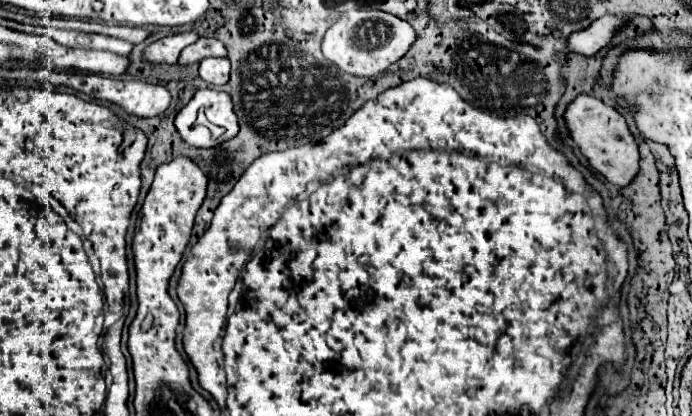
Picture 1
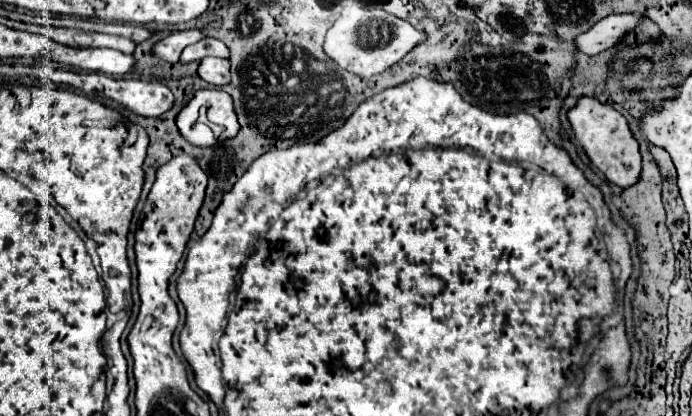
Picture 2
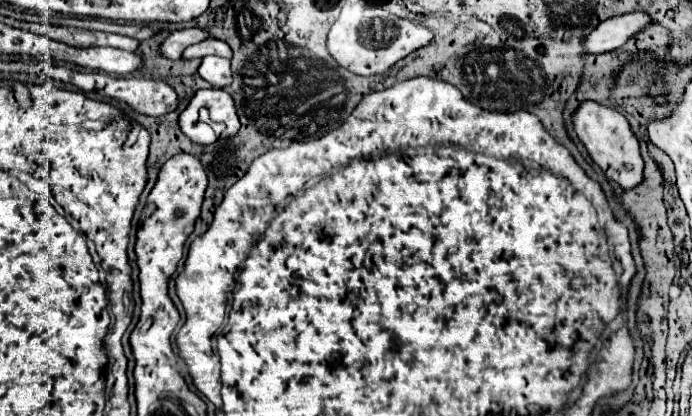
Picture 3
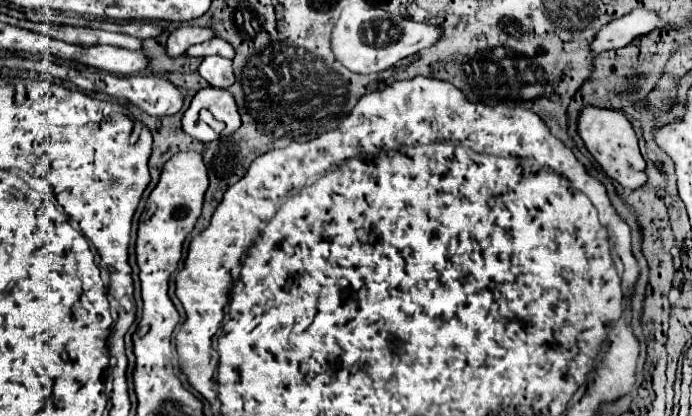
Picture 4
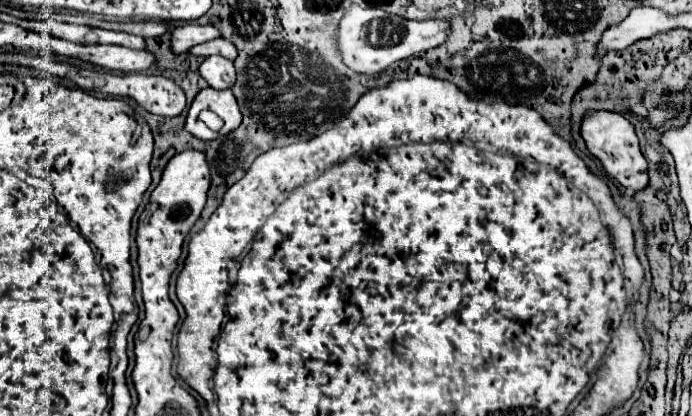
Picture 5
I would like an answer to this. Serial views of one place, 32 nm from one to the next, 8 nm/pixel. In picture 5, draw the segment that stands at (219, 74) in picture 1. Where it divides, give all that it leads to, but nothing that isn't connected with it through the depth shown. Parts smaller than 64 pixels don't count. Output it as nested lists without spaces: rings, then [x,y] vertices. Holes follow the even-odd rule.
[[[224,56],[206,58],[200,66],[200,74],[212,88],[232,88],[236,82],[234,62]]]

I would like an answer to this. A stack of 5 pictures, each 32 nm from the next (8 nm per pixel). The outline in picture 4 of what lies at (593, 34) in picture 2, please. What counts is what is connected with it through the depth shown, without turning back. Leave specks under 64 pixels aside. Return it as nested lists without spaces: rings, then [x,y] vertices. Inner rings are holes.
[[[636,8],[630,14],[626,14],[620,20],[614,20],[612,24],[606,24],[596,40],[592,42],[592,52],[594,54],[602,54],[608,50],[618,50],[628,46],[632,40],[650,34],[652,30],[662,30],[662,28],[670,28],[670,22],[664,22],[654,10],[646,10],[646,8]]]

